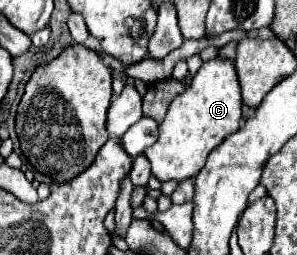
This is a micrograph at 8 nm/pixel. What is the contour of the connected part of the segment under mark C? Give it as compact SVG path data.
M211 58L203 62L191 80L191 86L171 102L165 120L159 124L159 140L145 150L153 176L161 182L181 182L195 176L205 166L207 154L229 134L237 132L241 126L241 108L243 98L235 62L229 58Z

